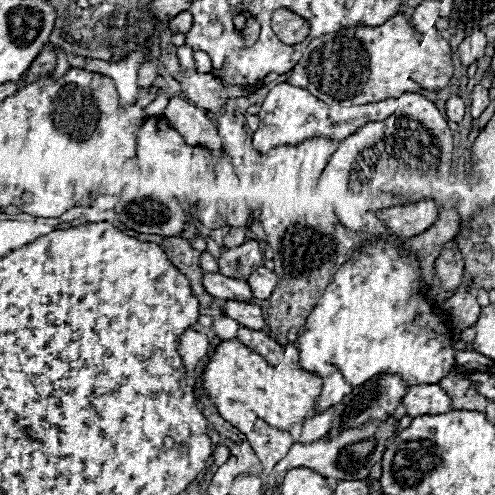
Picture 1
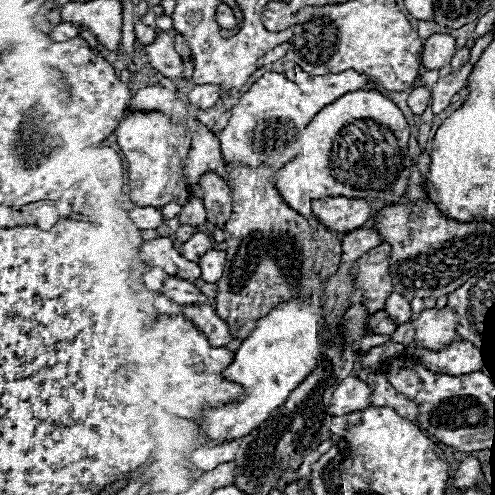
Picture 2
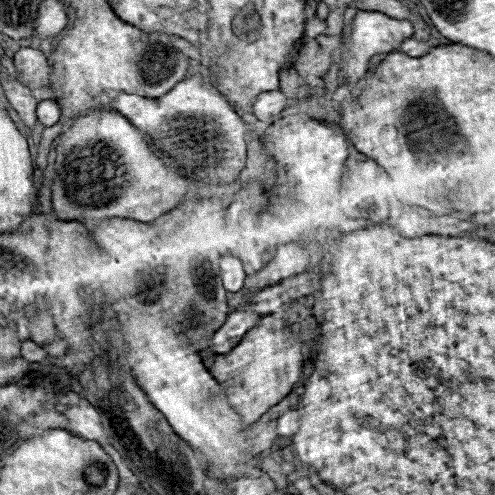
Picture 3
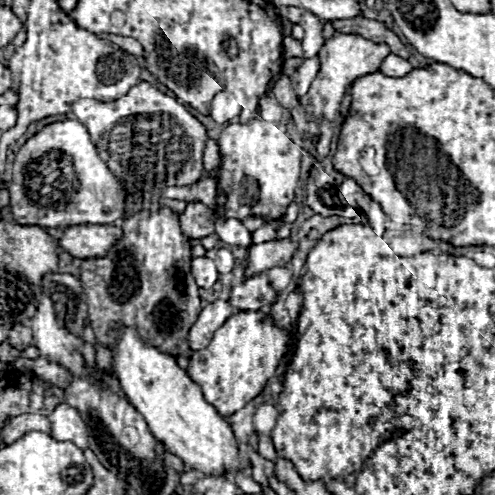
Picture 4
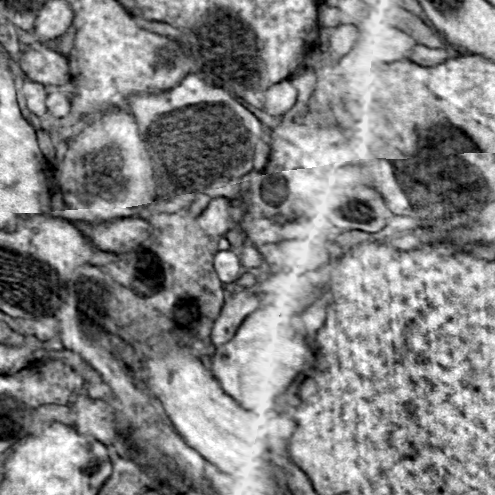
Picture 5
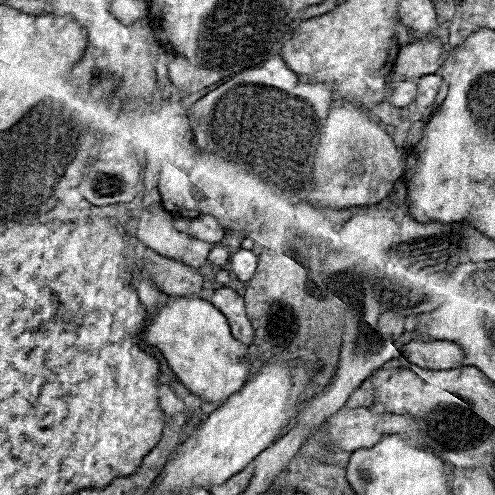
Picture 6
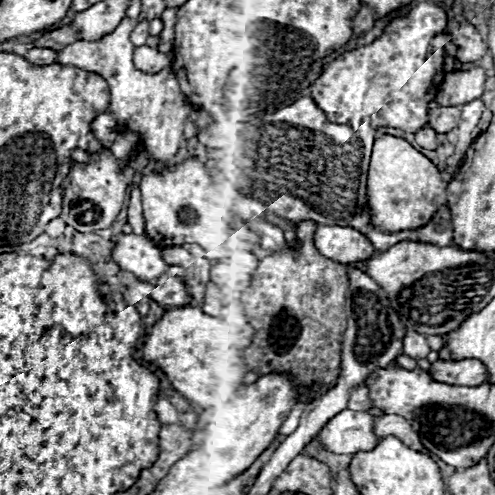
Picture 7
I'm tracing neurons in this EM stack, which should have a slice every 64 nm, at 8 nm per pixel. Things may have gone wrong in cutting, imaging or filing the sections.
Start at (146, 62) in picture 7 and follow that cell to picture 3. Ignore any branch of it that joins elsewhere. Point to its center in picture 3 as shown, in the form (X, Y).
(315, 61)

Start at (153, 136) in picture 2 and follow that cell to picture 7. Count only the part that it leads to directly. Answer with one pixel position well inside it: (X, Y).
(165, 193)

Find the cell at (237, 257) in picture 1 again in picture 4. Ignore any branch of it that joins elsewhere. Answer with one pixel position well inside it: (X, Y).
(224, 263)

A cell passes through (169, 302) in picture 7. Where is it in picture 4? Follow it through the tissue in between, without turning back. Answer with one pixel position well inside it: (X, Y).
(253, 293)

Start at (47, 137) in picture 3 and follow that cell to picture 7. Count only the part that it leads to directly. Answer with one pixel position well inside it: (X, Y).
(376, 89)

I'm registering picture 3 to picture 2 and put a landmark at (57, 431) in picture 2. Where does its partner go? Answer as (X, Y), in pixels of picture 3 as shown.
(382, 435)

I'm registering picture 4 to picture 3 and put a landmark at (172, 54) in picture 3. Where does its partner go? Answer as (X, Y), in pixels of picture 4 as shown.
(127, 56)

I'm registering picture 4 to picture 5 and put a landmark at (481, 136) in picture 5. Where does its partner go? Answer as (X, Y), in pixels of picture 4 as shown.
(454, 146)

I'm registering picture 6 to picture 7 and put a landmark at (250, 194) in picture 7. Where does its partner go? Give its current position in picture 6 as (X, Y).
(224, 157)

